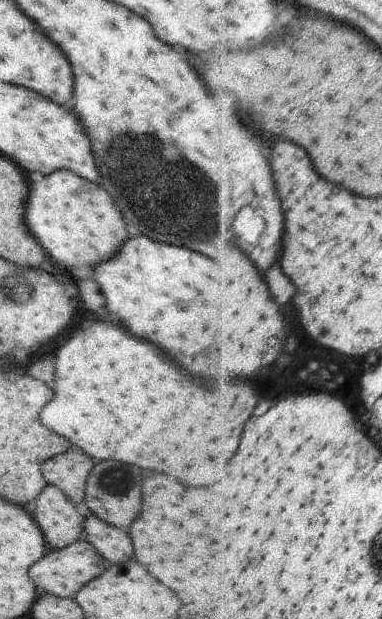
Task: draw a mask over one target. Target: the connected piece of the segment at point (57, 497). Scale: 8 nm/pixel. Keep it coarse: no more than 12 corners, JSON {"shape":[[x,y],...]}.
{"shape":[[58,487],[25,510],[50,550],[80,539],[85,517]]}

